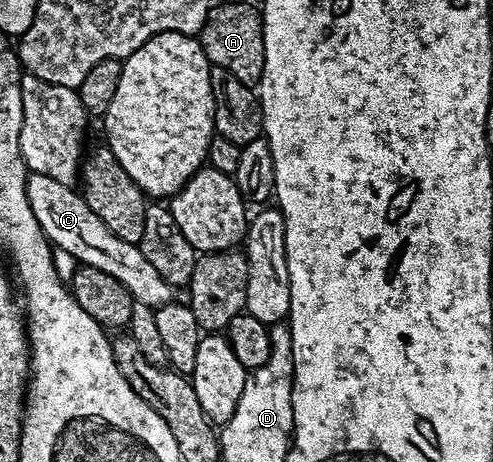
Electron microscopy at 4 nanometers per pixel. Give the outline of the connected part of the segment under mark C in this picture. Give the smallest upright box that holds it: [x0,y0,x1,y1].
[26,173,174,308]

